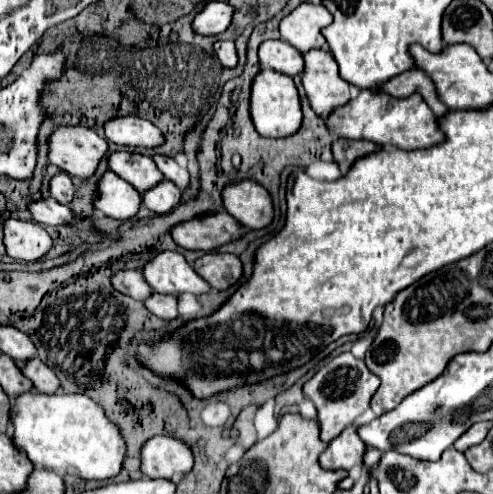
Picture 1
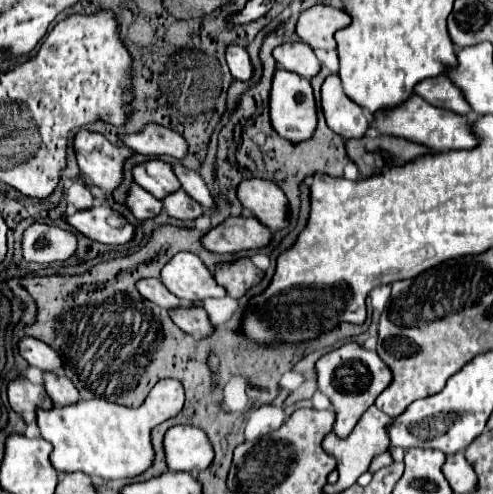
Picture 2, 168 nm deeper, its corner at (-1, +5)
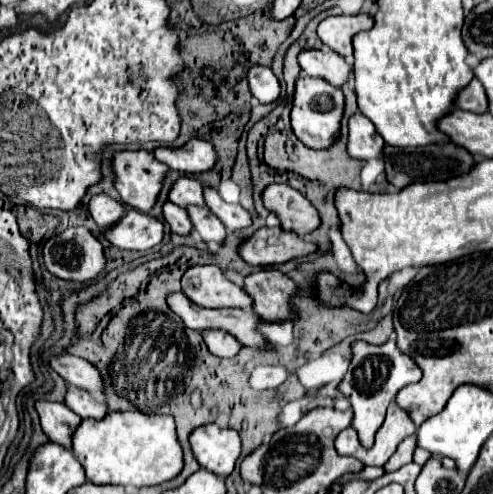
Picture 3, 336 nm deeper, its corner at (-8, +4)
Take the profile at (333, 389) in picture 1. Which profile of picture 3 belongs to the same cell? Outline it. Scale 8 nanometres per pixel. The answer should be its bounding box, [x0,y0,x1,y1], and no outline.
[338,340,422,448]

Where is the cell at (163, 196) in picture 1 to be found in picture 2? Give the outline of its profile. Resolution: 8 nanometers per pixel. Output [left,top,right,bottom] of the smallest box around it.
[163,189,203,221]

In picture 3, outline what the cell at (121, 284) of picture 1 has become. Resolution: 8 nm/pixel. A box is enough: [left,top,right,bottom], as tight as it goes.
[166,292,266,348]

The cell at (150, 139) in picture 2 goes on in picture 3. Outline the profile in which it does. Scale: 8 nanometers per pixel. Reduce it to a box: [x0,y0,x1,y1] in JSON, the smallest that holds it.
[152,138,216,174]

